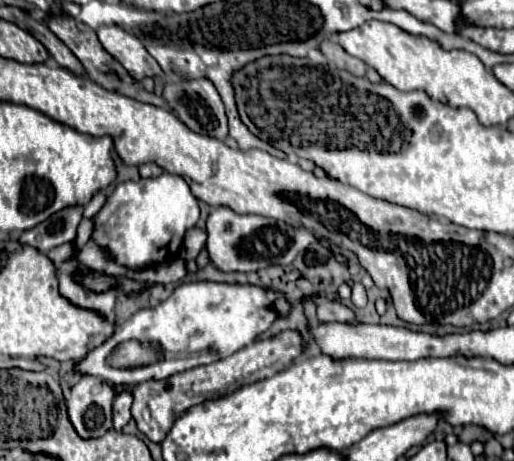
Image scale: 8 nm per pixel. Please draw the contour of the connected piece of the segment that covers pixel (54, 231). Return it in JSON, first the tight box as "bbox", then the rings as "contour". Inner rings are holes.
{"bbox":[17,207,83,253],"contour":[[[65,207],[59,213],[51,215],[47,221],[39,223],[37,227],[23,231],[17,241],[35,247],[41,253],[47,253],[49,249],[75,239],[81,215],[83,207]]]}

